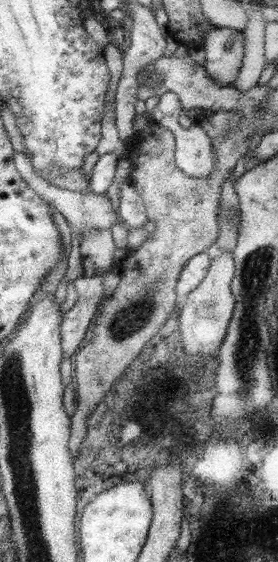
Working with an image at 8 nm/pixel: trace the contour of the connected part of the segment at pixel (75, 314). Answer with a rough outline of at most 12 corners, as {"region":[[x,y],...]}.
{"region":[[103,276],[72,281],[77,300],[59,326],[62,358],[78,350],[104,300]]}

